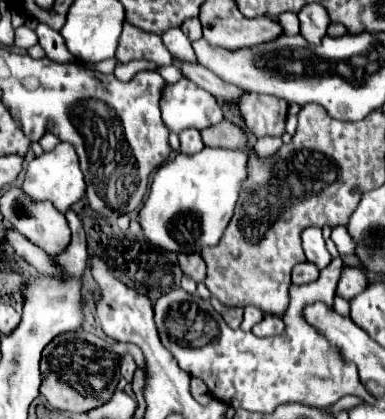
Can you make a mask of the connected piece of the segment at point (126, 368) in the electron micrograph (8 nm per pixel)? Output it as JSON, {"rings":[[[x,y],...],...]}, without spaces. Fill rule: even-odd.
{"rings":[[[124,356],[124,358],[122,358],[120,374],[122,374],[122,378],[124,378],[124,380],[132,382],[132,376],[134,376],[134,370],[136,370],[136,368],[138,368],[138,366],[136,366],[136,362],[132,360],[132,356]]]}

